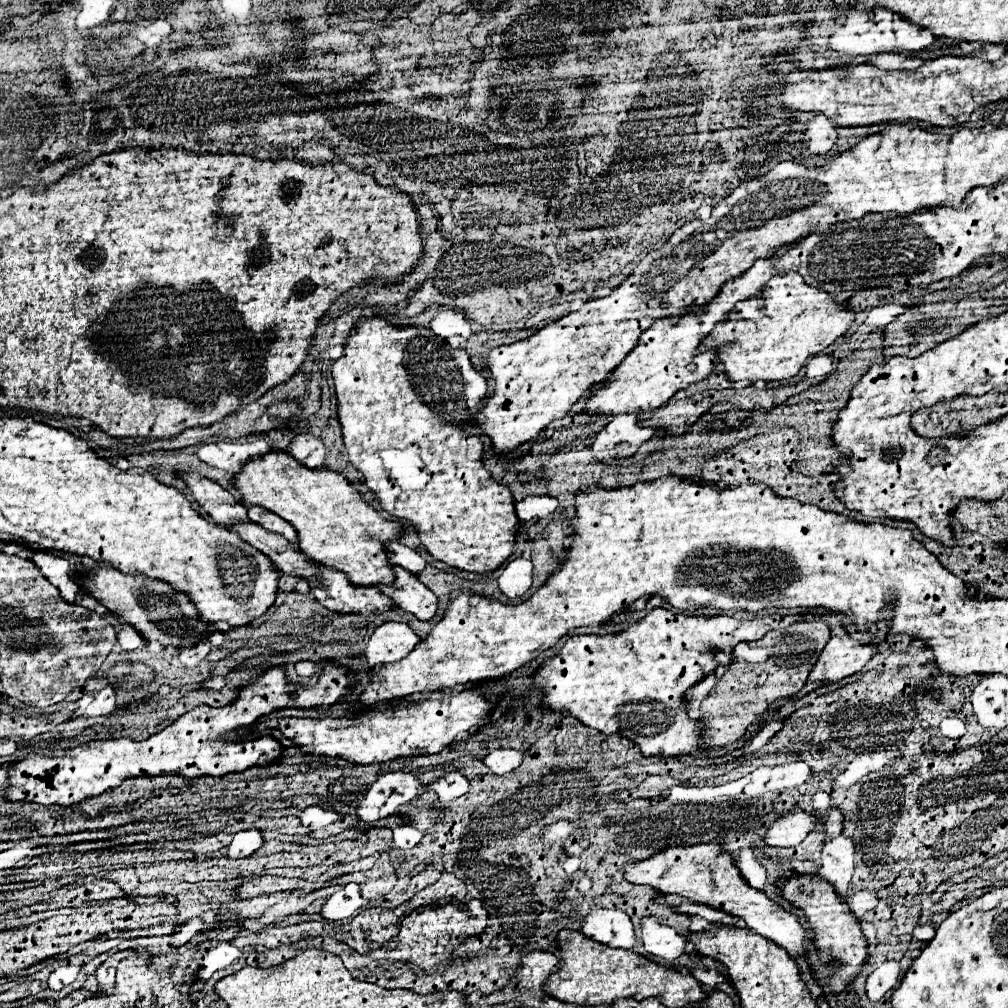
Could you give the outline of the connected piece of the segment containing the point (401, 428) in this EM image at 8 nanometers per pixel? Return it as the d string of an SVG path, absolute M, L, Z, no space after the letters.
M380 316L360 318L354 328L356 334L348 338L342 356L332 364L338 422L350 462L364 474L382 510L412 522L424 548L436 560L464 572L494 572L516 552L518 516L510 488L494 482L482 466L480 438L462 432L462 426L472 422L470 410L486 398L486 380L472 368L466 350L452 348L430 328L396 328Z

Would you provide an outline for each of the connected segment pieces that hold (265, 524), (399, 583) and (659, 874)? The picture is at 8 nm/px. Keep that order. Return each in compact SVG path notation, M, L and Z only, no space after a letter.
M250 506L248 518L252 522L260 524L262 528L266 528L268 532L282 534L286 540L292 540L292 544L296 544L296 530L292 530L292 526L286 520L280 520L280 516L276 516L274 512L268 512L268 510L258 508L258 506Z
M394 566L396 572L396 582L392 586L380 586L380 590L390 596L398 608L414 614L418 620L432 620L436 610L438 610L438 598L434 596L432 590L428 590L418 576L410 574L408 570Z
M722 840L712 842L700 842L694 846L672 846L664 848L662 852L624 866L624 878L632 884L646 884L656 888L660 894L678 894L682 898L688 898L692 902L700 902L706 906L712 906L716 910L722 910L726 914L742 918L748 928L778 946L786 948L788 954L798 962L804 980L808 982L808 976L812 976L808 968L808 956L804 952L804 946L808 944L806 932L798 918L786 910L782 910L776 902L772 902L764 892L754 890L746 884L742 874L738 872L736 864L732 862L732 856L722 850Z

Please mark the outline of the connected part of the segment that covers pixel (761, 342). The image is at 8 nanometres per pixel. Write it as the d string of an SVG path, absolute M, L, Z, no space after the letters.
M790 272L784 276L772 278L762 288L760 298L748 298L744 302L738 302L732 314L728 314L724 322L716 324L710 336L706 336L700 348L716 348L716 354L720 362L724 364L724 374L732 382L740 382L740 380L748 380L750 384L754 384L756 380L780 382L780 380L796 376L808 358L822 354L822 350L830 346L836 338L840 338L850 328L852 322L854 322L854 312L846 310L844 304L840 306L834 304L828 292L808 286L800 274Z

